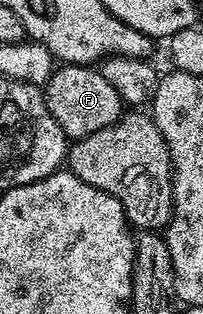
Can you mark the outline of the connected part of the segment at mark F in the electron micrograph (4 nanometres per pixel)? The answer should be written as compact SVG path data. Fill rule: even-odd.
M60 65L47 81L45 97L53 120L57 120L71 140L89 136L101 128L109 128L125 113L121 96L117 96L117 91L106 82L105 76L91 66Z

